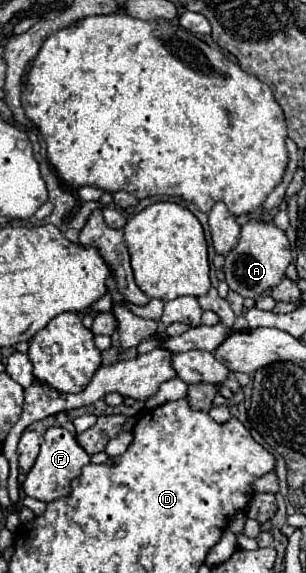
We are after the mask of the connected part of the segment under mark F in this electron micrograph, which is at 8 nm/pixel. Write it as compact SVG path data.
M48 428L44 434L44 442L40 446L40 454L38 454L32 470L28 472L22 488L24 488L26 496L30 496L30 498L36 498L40 502L52 502L52 500L68 494L70 480L76 478L80 474L82 466L86 466L88 462L90 462L90 456L78 446L74 434L70 434L64 428Z

